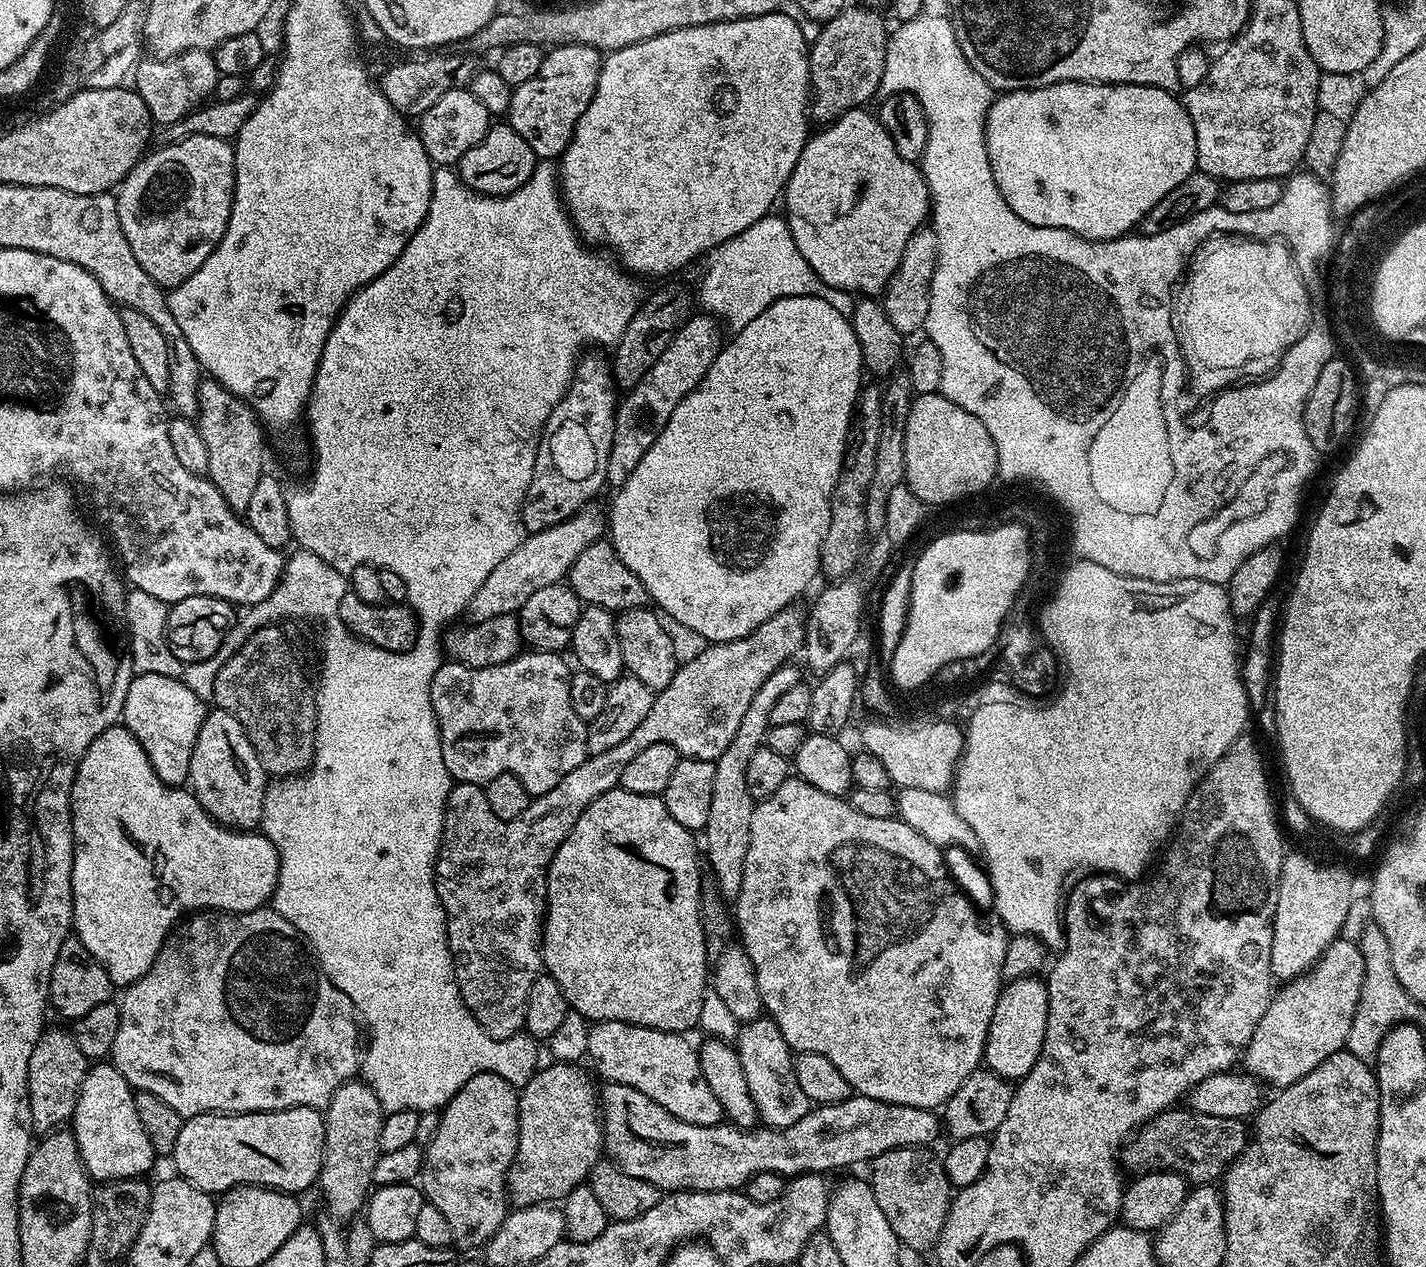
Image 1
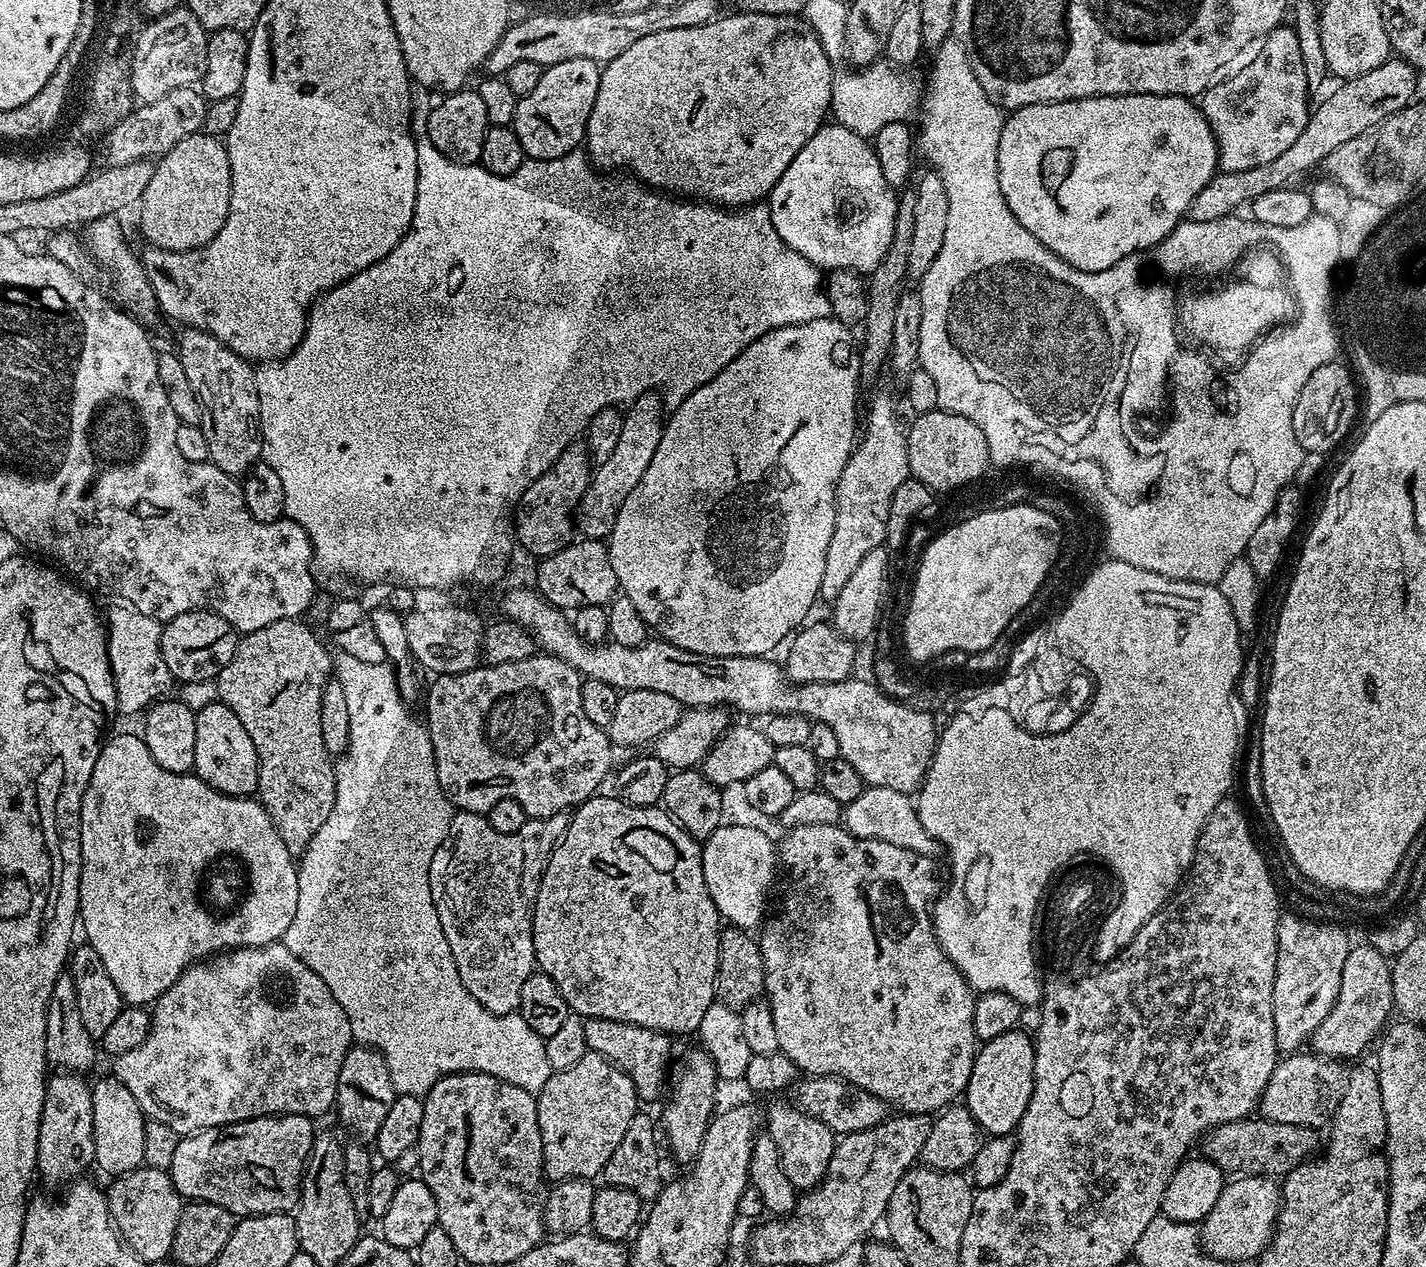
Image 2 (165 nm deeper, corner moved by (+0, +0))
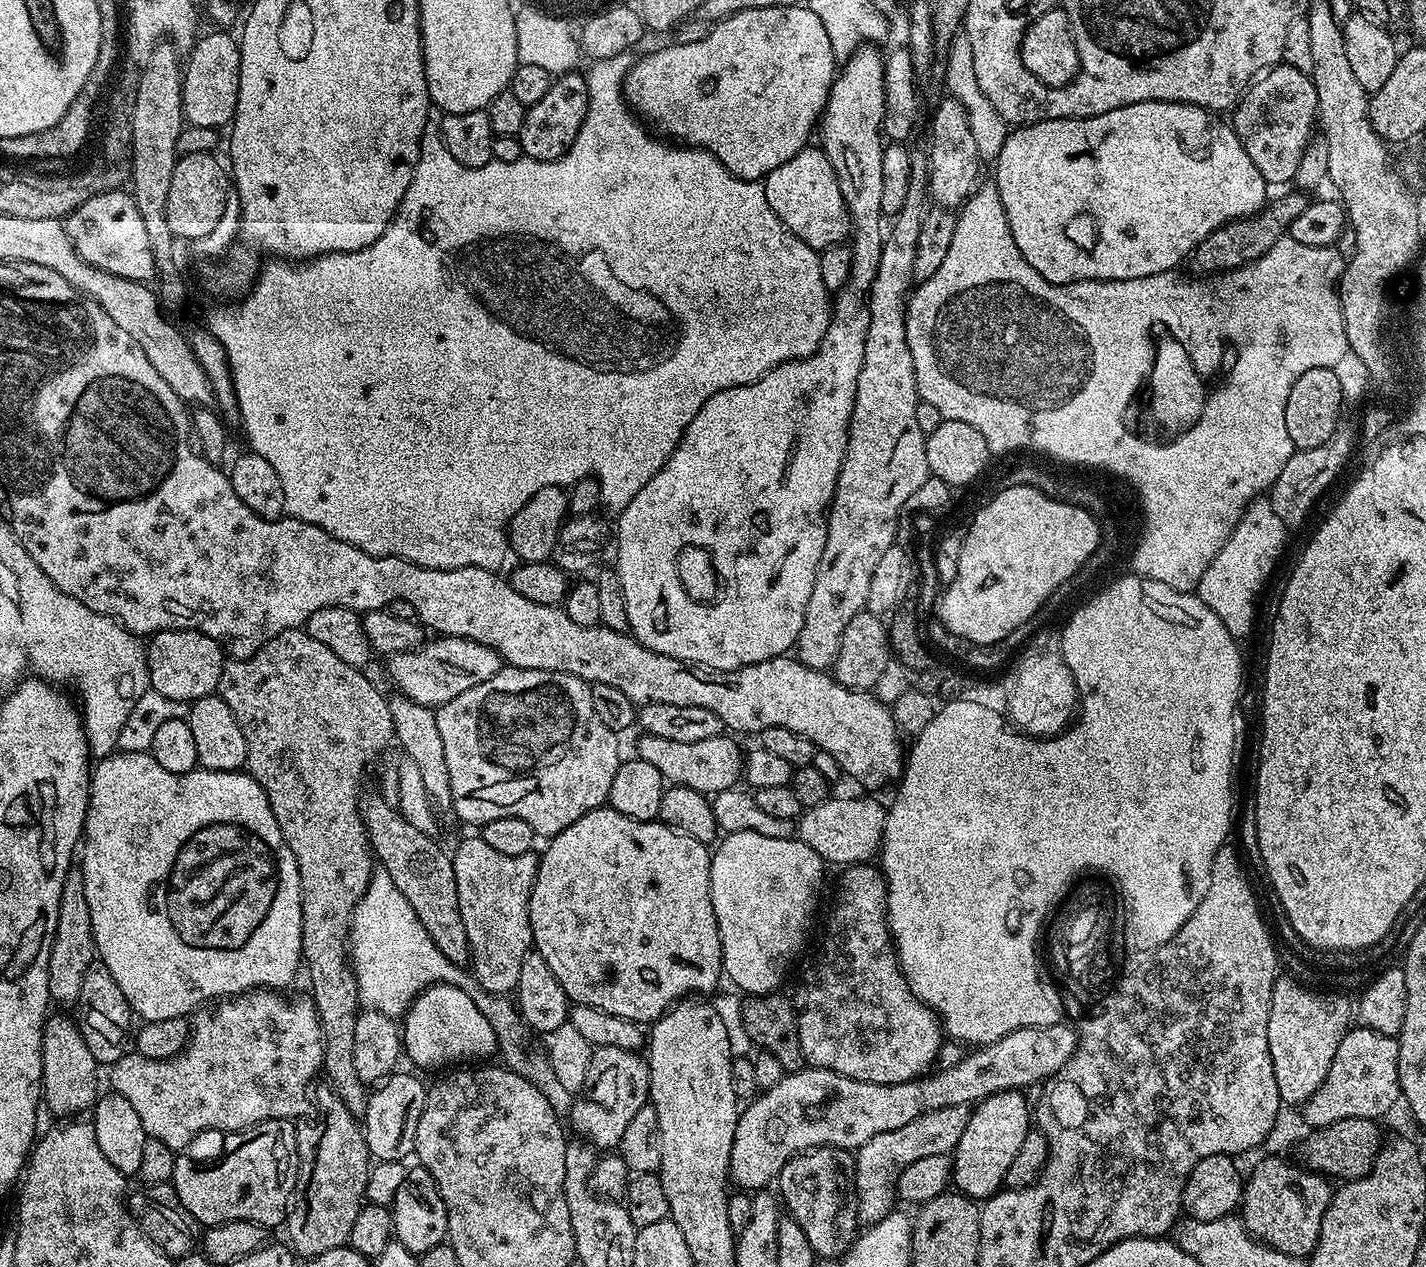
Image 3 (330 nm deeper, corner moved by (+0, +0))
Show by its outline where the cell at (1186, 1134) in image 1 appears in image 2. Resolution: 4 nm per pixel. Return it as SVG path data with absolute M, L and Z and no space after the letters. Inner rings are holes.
M1263 1118L1235 1120L1210 1128L1204 1133L1202 1156L1203 1159L1214 1162L1214 1166L1218 1166L1226 1174L1283 1178L1290 1170L1317 1155L1322 1140L1316 1136L1319 1136L1317 1129L1290 1126L1286 1122L1270 1122Z

